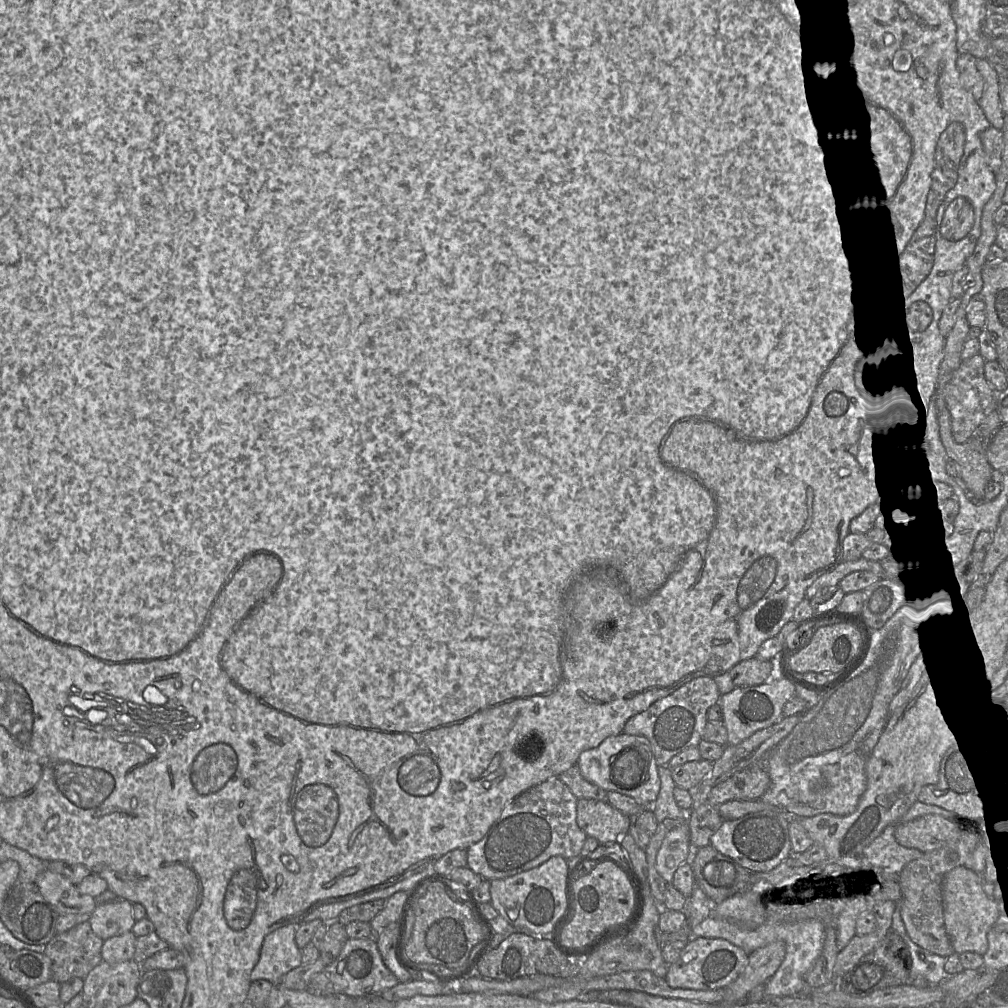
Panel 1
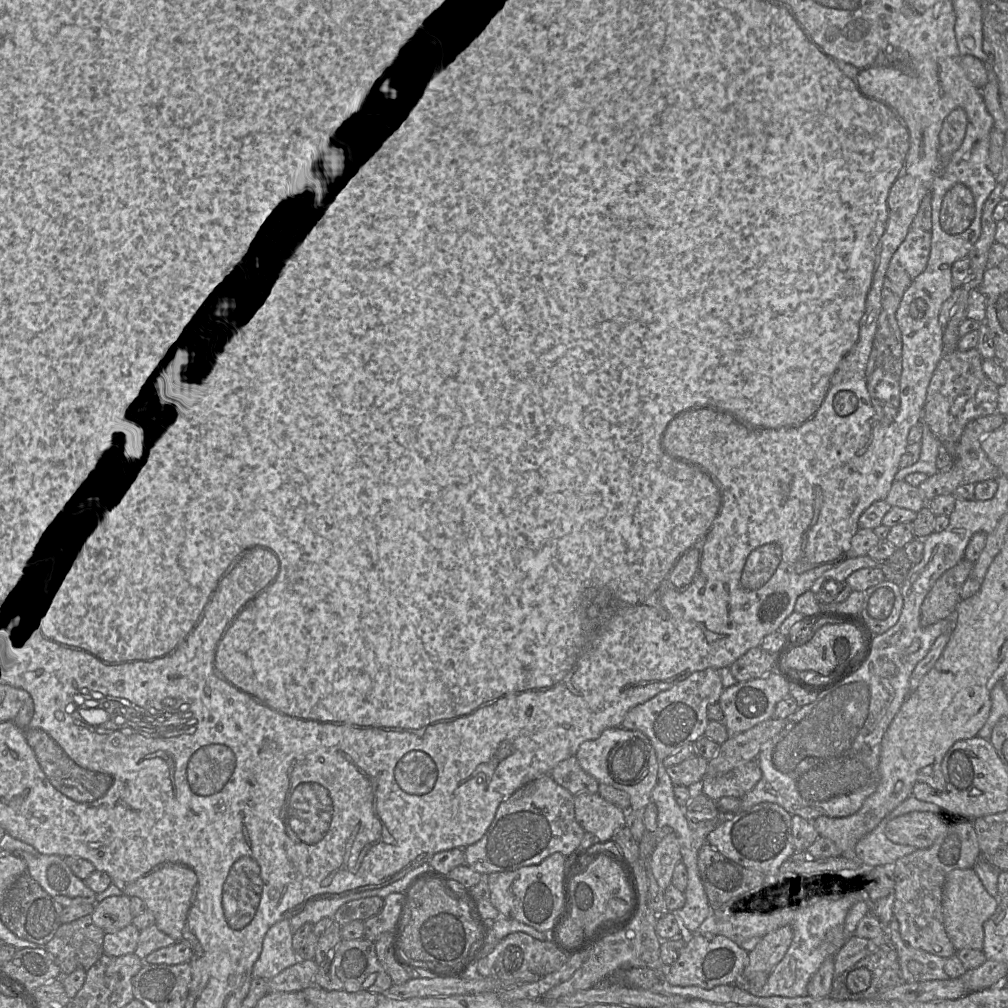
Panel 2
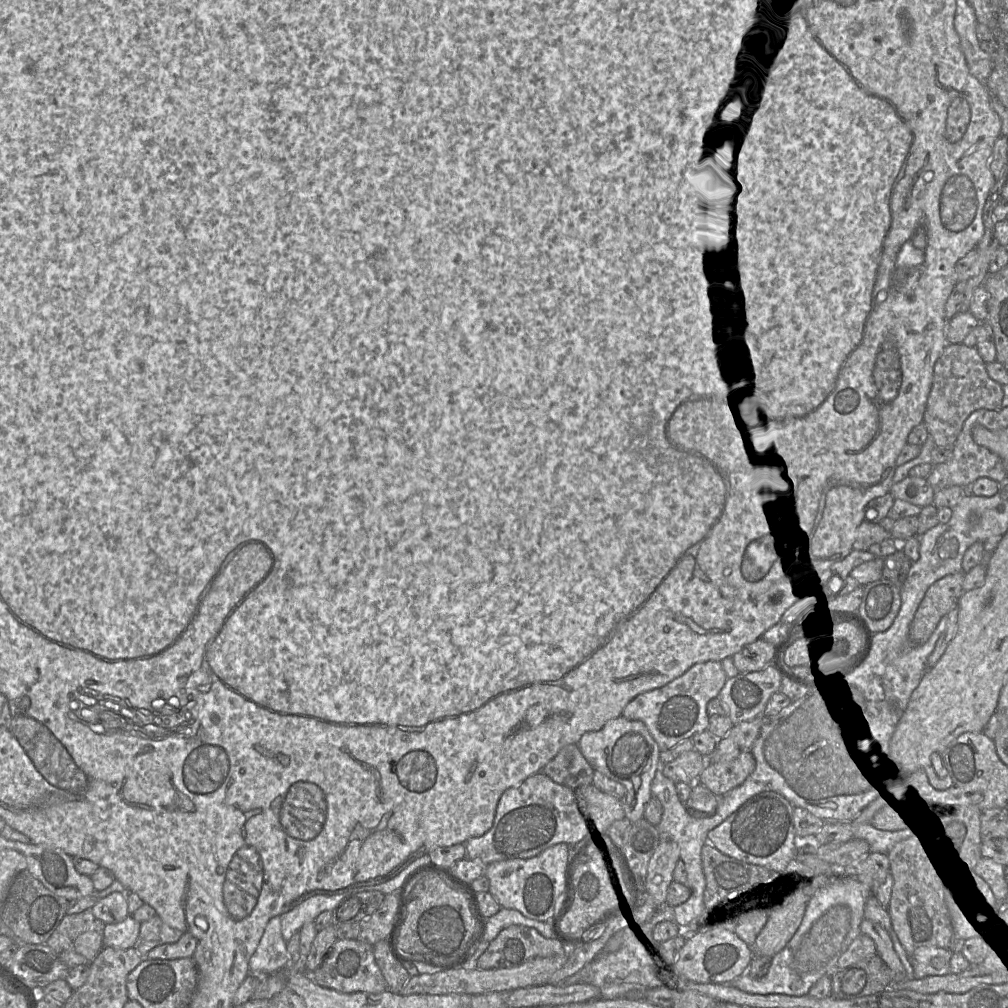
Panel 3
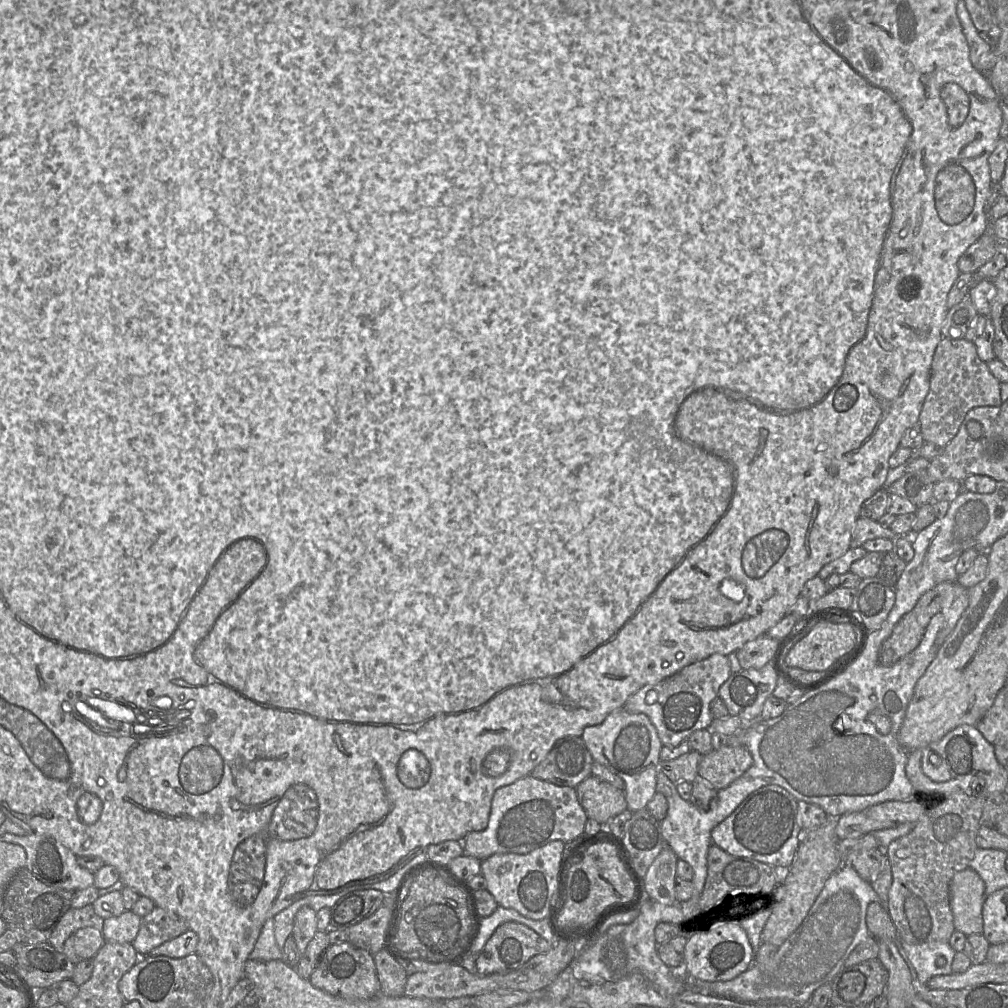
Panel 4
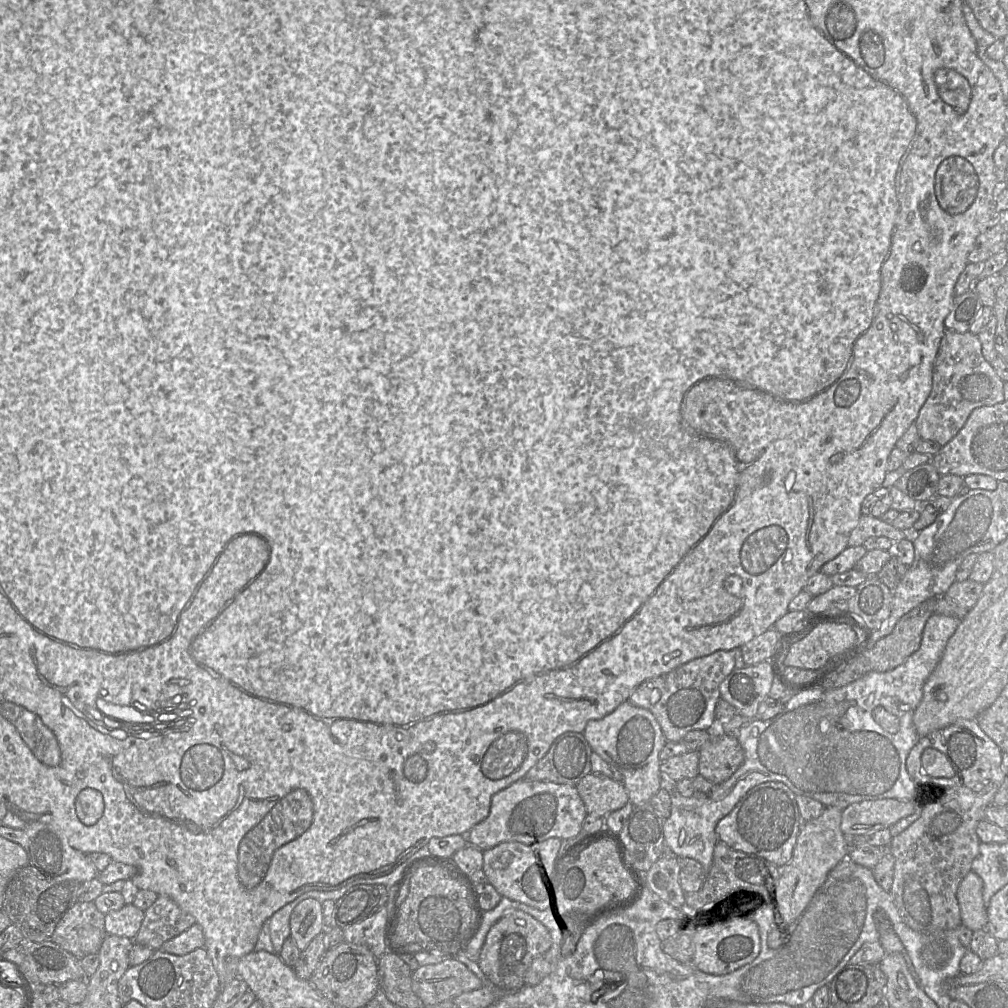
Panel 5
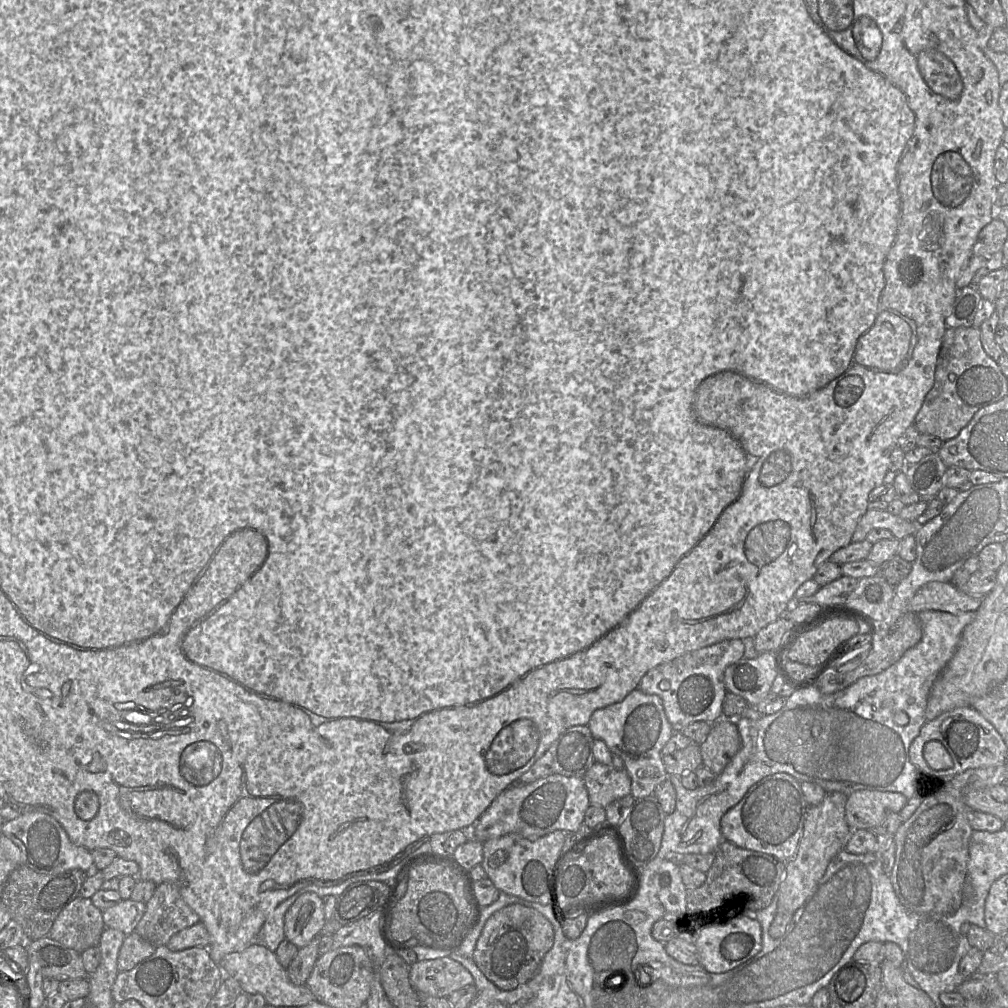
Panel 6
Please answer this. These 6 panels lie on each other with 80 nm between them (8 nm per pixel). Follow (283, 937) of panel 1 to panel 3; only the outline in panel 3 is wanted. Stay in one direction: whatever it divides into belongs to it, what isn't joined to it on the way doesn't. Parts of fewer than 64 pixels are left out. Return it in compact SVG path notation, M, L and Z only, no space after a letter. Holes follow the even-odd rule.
M273 917L268 922L260 943L249 961L250 975L270 976L291 965L287 941L281 931L281 918Z

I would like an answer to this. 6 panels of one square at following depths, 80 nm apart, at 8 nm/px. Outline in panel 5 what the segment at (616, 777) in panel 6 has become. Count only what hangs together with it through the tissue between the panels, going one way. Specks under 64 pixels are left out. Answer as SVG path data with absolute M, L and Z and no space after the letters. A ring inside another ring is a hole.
M591 772L578 782L576 788L586 807L587 814L606 817L629 802L624 784L604 774Z

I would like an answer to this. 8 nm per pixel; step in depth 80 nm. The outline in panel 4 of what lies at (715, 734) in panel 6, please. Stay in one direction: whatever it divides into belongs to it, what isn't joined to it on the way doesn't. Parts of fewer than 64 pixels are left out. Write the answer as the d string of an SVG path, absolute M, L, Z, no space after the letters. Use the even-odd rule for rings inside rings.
M718 741L712 751L702 755L698 775L720 790L739 778L752 763L752 755L746 746L732 746Z

